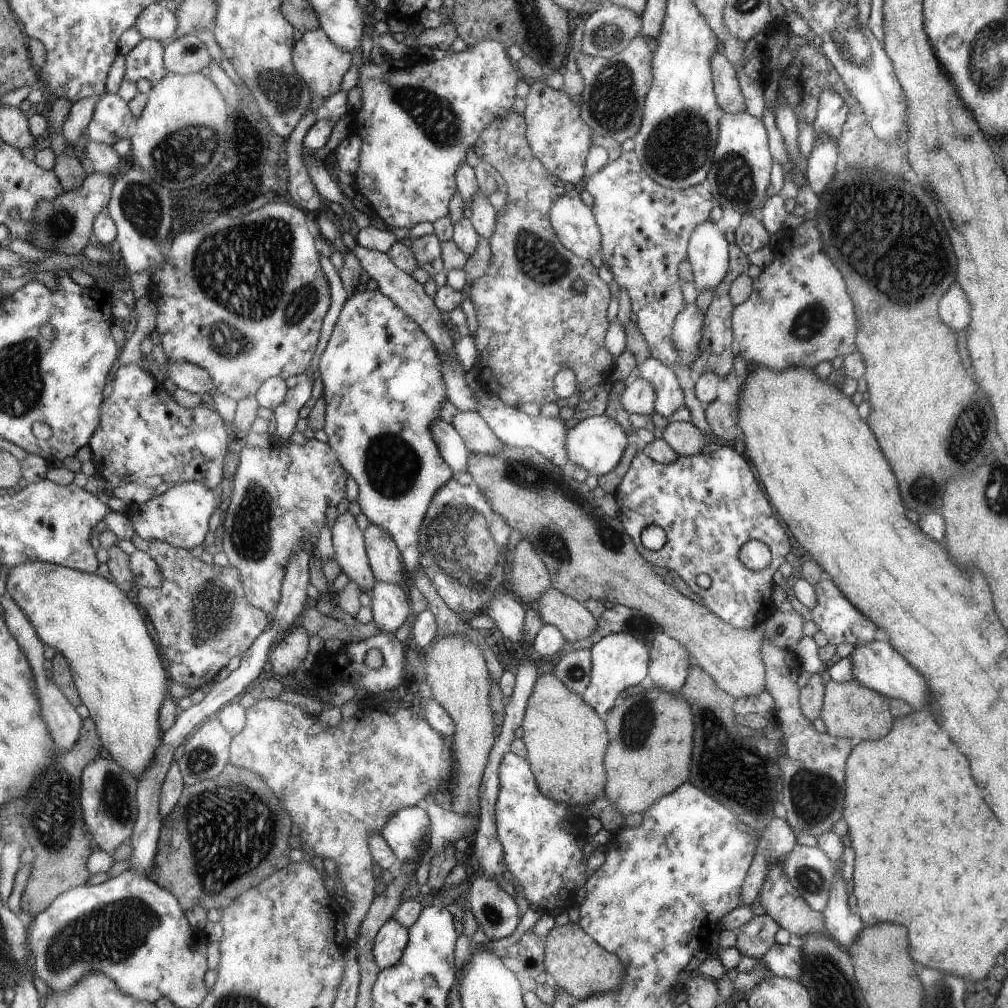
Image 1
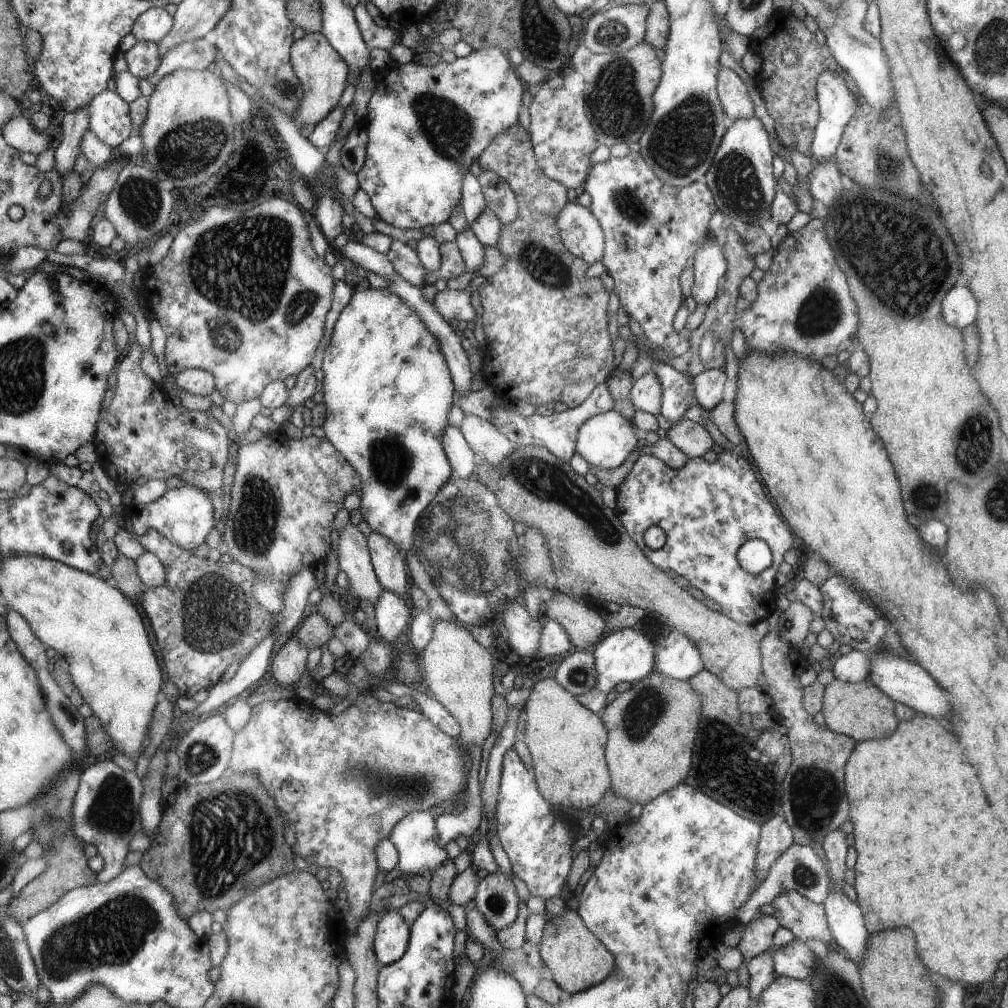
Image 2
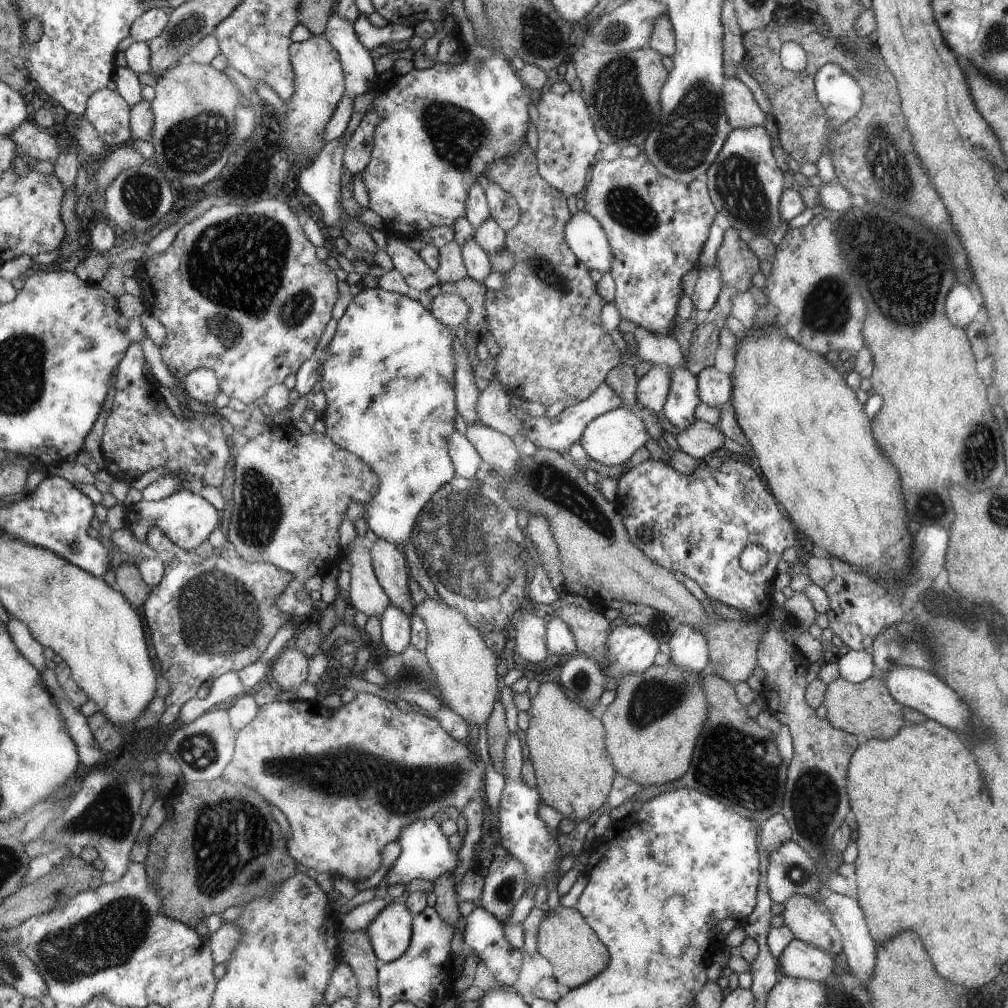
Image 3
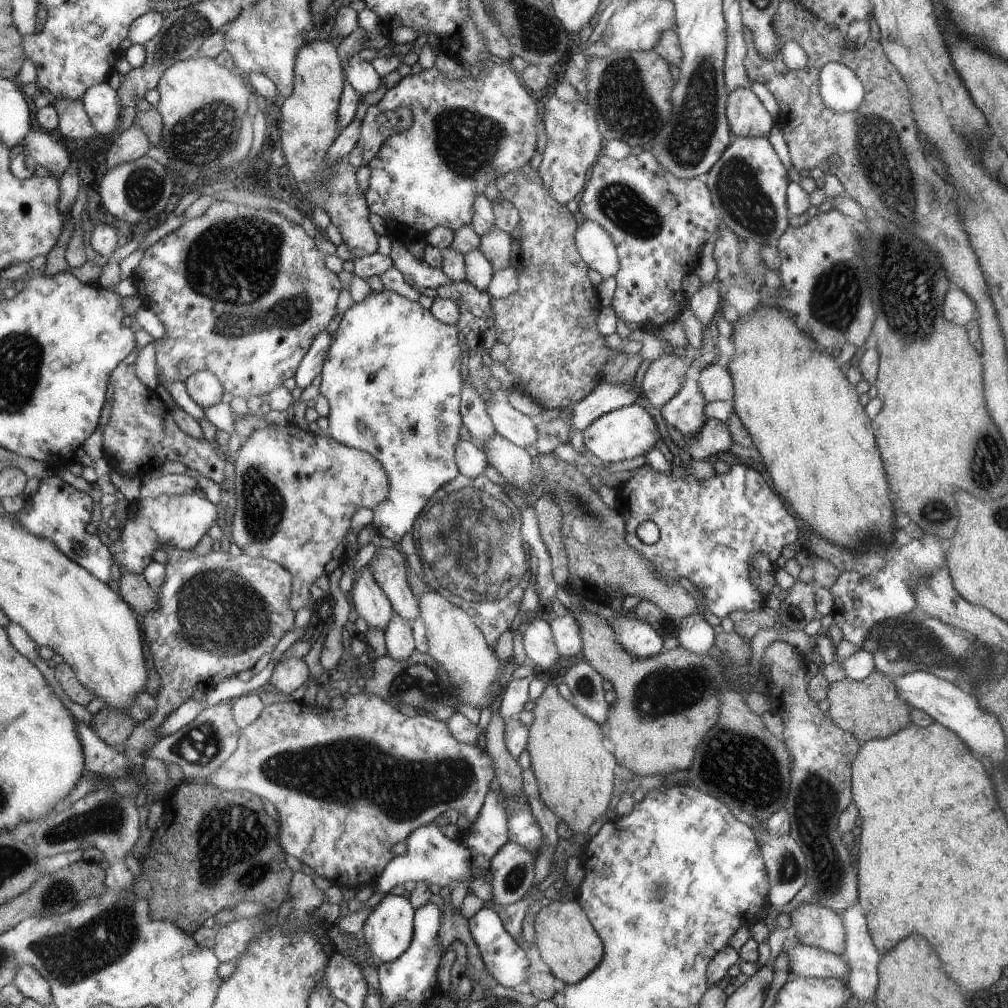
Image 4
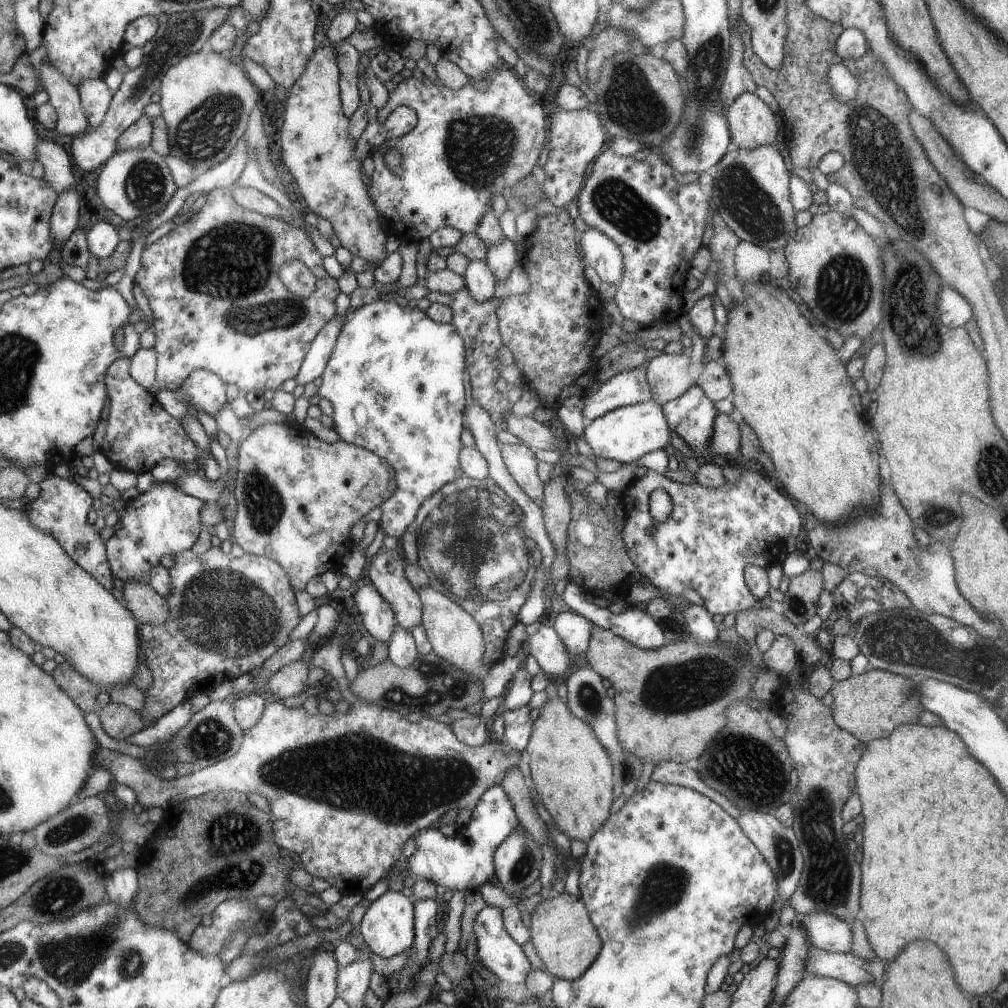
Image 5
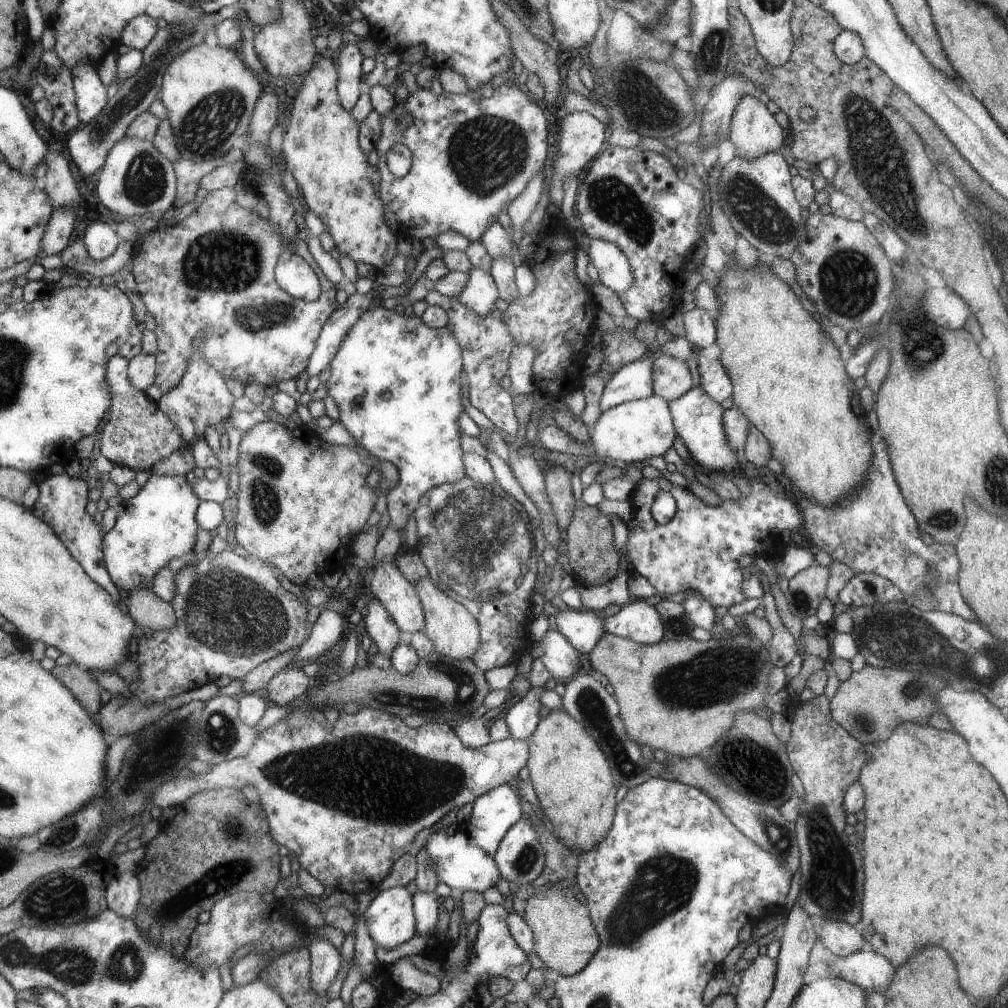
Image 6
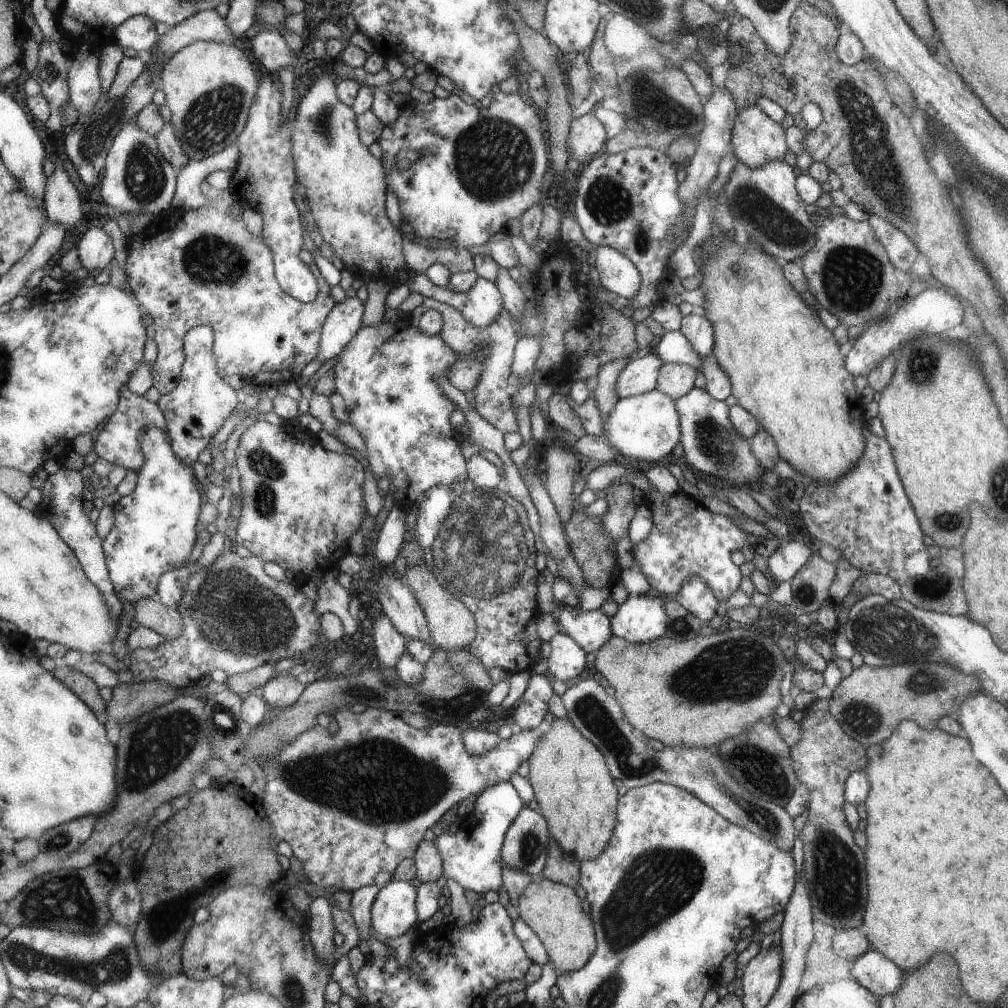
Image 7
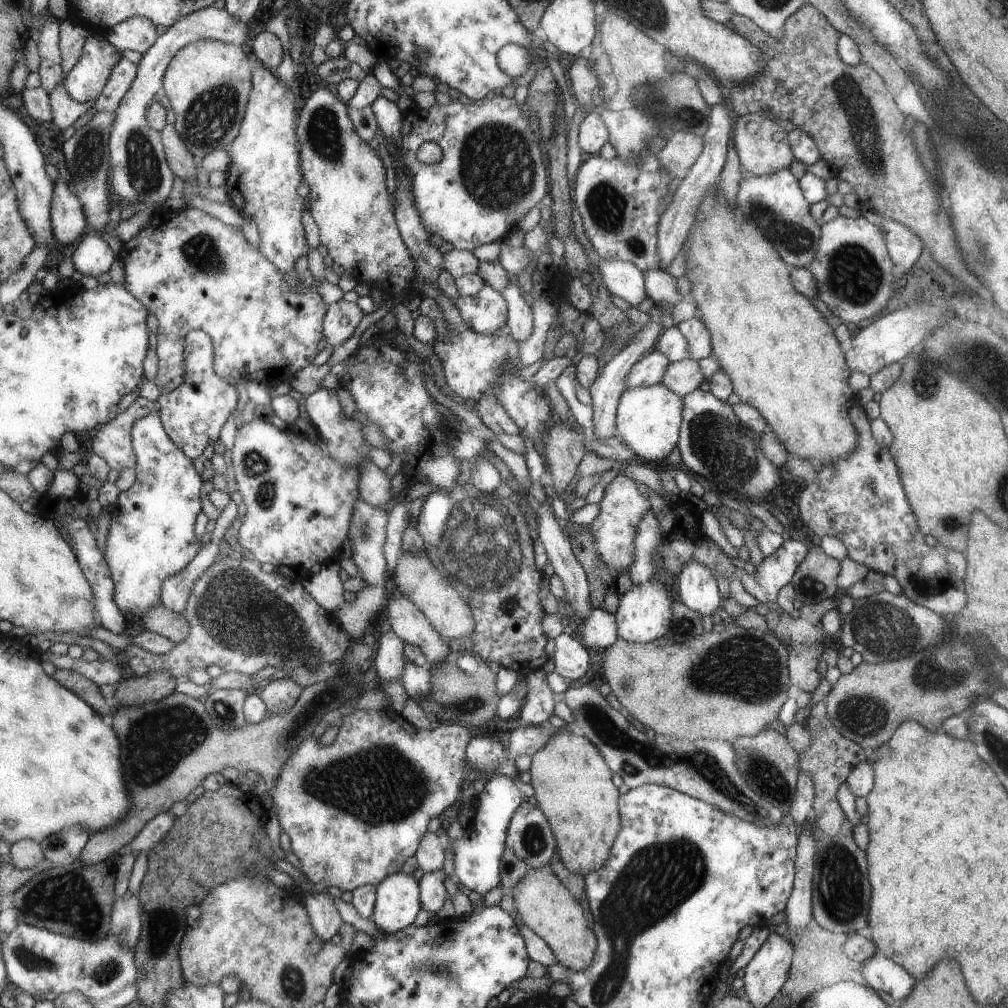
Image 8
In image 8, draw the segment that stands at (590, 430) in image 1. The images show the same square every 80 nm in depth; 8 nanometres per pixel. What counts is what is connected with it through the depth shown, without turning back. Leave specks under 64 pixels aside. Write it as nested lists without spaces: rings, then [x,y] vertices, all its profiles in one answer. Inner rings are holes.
[[[660,382],[648,387],[625,389],[618,398],[615,424],[616,434],[639,457],[639,460],[661,460],[665,458],[677,440],[677,432],[681,430],[683,400],[677,393],[671,392]]]

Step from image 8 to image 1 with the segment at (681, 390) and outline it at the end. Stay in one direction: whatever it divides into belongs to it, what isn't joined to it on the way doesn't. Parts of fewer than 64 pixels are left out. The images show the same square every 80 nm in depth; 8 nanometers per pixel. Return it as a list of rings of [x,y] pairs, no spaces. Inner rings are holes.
[[[637,377],[626,384],[620,396],[621,406],[630,414],[649,414],[654,412],[655,393],[651,383]]]

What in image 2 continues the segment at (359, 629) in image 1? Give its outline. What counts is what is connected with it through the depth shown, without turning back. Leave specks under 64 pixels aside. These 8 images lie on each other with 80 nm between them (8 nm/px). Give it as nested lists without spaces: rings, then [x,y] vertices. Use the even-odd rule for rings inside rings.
[[[313,608],[304,613],[293,636],[307,648],[317,648],[331,638],[333,628]]]

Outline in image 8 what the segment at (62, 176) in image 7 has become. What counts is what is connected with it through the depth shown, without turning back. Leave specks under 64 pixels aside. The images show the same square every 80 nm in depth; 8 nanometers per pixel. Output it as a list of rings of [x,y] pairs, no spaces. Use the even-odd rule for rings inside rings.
[[[59,178],[55,184],[52,203],[54,233],[61,245],[69,246],[79,238],[84,238],[83,232],[88,230],[89,224],[83,203],[68,182]]]

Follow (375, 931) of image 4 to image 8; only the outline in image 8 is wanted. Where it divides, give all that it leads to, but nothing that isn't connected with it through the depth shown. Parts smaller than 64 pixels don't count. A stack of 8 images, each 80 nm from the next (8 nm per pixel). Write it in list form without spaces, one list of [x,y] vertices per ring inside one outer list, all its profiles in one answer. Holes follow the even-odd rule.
[[[399,870],[377,883],[371,919],[383,934],[409,926],[419,912],[420,890],[411,873]]]

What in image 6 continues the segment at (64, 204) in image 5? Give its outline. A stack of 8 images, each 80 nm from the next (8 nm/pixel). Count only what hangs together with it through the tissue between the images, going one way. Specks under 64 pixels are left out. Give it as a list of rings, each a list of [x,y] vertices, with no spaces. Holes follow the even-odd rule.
[[[63,209],[55,211],[45,231],[39,258],[49,256],[49,254],[61,254],[71,239],[71,234],[75,230],[76,210]]]

